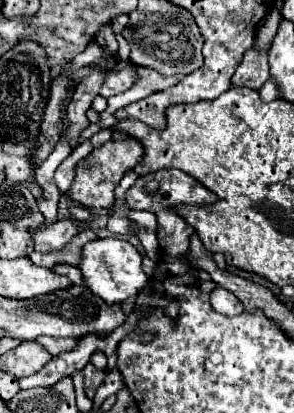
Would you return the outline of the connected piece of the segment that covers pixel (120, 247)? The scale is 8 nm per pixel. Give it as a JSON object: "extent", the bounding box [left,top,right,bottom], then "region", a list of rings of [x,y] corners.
{"extent":[77,238,149,306],"region":[[[97,238],[93,242],[87,242],[81,248],[81,260],[77,268],[81,270],[87,290],[109,306],[123,302],[129,296],[137,296],[149,282],[149,278],[141,270],[141,254],[121,238]]]}

